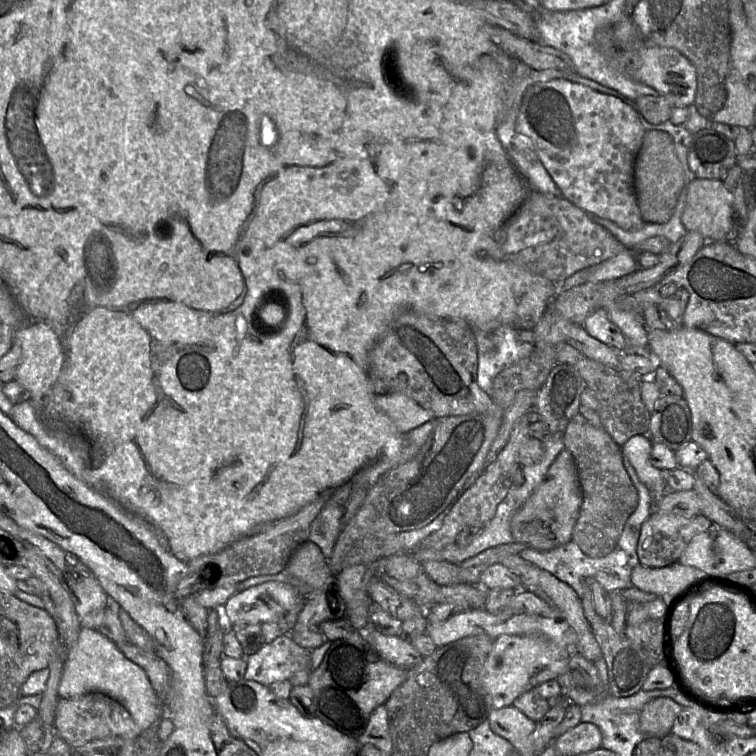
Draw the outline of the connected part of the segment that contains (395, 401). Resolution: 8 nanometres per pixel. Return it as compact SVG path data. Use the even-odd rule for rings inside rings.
M400 392L378 394L374 397L374 403L403 434L435 418L432 411L424 409L412 398Z

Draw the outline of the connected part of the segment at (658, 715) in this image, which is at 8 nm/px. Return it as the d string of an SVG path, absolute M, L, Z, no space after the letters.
M669 697L648 701L639 712L639 726L645 737L662 738L671 732L682 706Z

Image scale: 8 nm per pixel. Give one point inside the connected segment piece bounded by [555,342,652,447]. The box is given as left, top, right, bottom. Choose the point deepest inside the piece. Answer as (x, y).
(623, 414)

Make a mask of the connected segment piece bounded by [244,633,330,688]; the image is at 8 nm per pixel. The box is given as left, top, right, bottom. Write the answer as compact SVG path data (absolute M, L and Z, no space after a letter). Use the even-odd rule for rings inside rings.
M280 635L256 653L246 656L244 679L268 687L274 682L289 680L297 672L315 670L322 663L330 643L310 651L297 645L290 635Z

